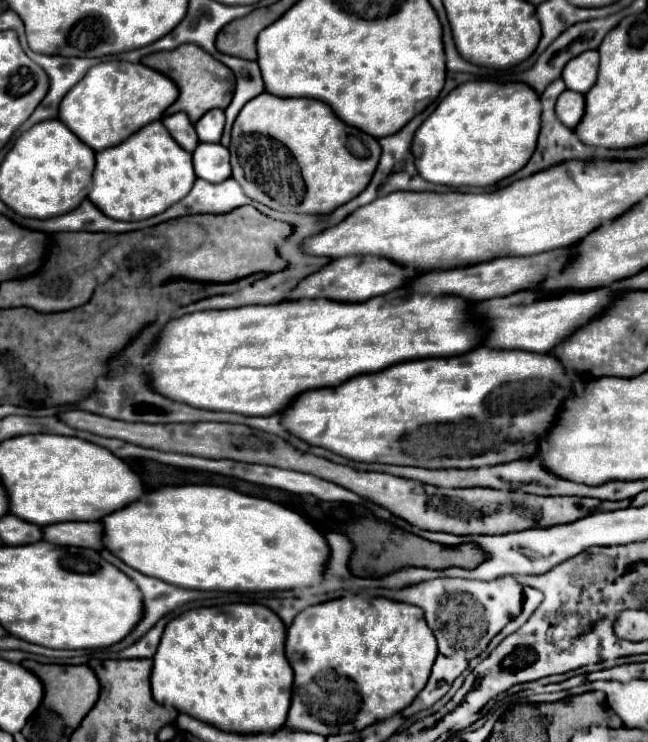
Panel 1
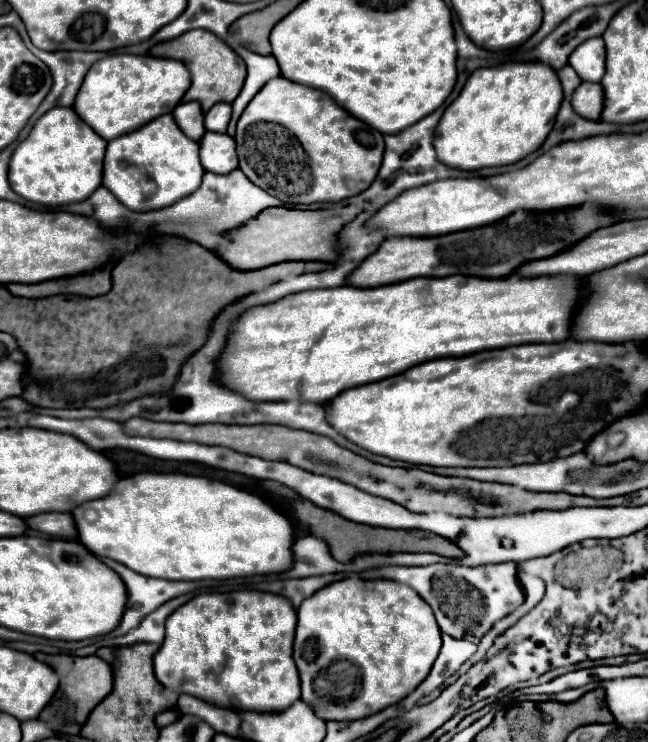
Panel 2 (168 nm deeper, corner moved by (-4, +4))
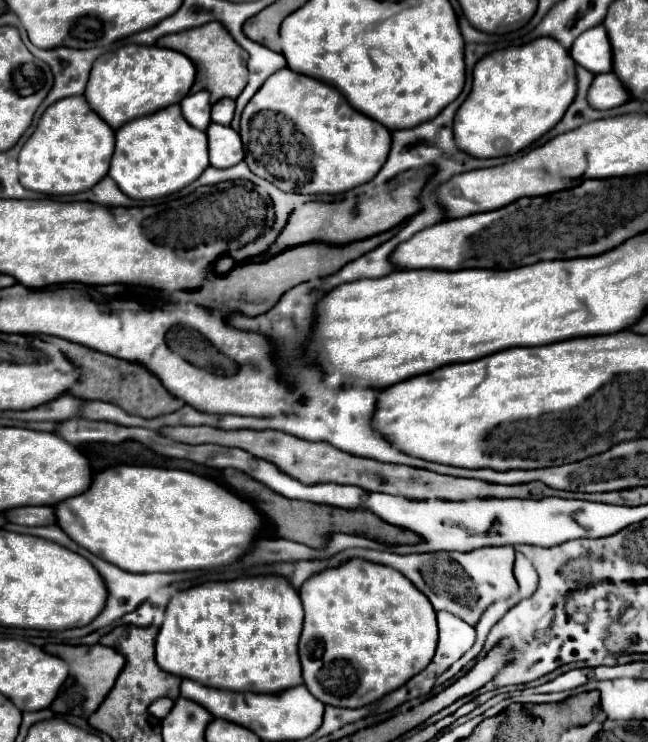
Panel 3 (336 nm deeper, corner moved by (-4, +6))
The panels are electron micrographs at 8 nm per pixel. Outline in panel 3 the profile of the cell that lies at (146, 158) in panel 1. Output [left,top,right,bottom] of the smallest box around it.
[109,104,207,200]

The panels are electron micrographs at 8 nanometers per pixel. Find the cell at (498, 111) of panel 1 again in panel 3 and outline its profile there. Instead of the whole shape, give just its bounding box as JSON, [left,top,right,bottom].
[455,38,577,158]

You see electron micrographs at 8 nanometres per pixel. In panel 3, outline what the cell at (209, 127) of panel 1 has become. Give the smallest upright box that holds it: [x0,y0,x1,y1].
[211,98,235,126]

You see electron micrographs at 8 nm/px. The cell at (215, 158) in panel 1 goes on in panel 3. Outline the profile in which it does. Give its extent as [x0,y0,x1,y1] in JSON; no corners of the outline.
[209,124,245,168]

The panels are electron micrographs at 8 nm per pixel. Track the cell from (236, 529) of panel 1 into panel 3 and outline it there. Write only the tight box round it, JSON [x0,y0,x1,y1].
[53,464,261,572]

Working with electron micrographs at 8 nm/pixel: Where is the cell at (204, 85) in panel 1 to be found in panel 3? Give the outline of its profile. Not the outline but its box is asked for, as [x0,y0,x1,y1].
[157,22,247,104]

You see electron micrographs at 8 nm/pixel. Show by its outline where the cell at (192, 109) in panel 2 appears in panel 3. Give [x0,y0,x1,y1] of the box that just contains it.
[181,90,211,130]

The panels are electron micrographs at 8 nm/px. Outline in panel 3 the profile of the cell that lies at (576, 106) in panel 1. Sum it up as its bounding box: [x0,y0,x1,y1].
[589,72,631,110]

